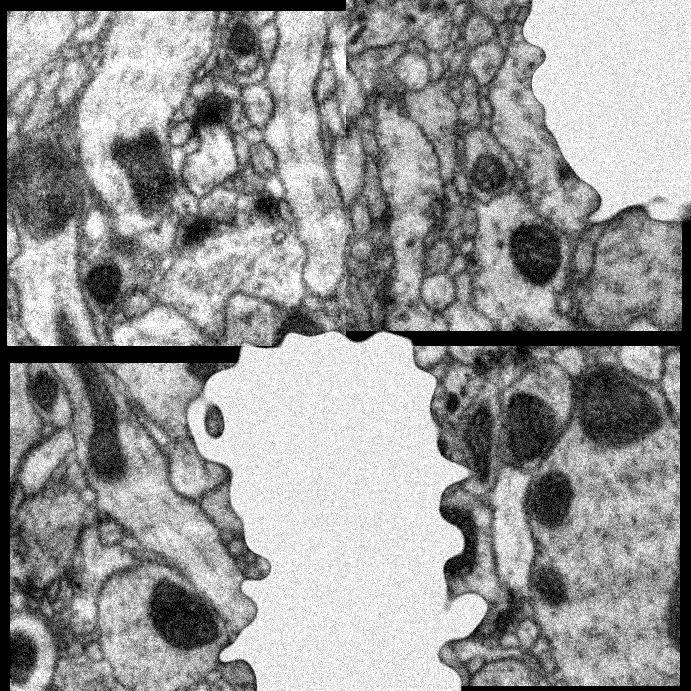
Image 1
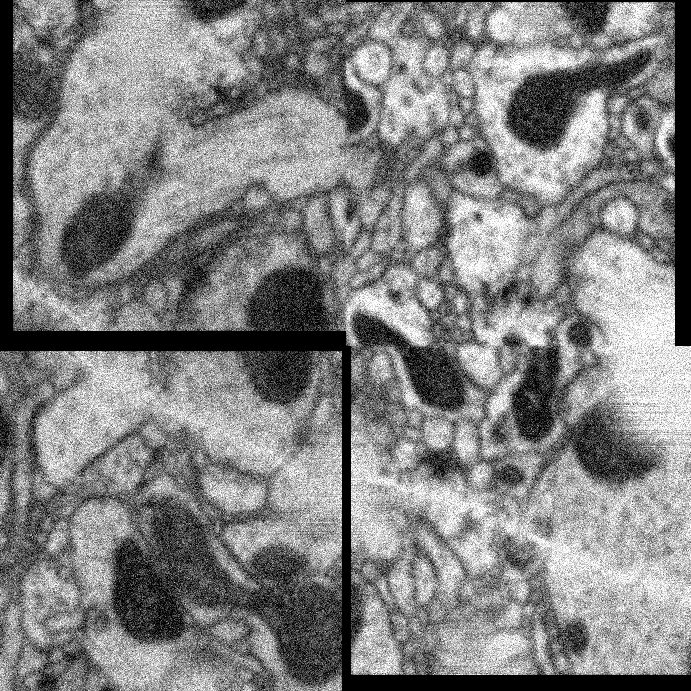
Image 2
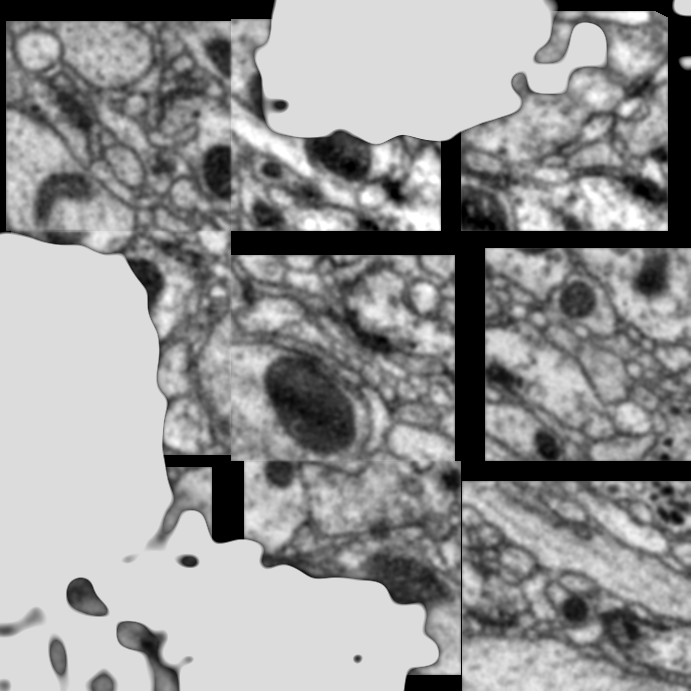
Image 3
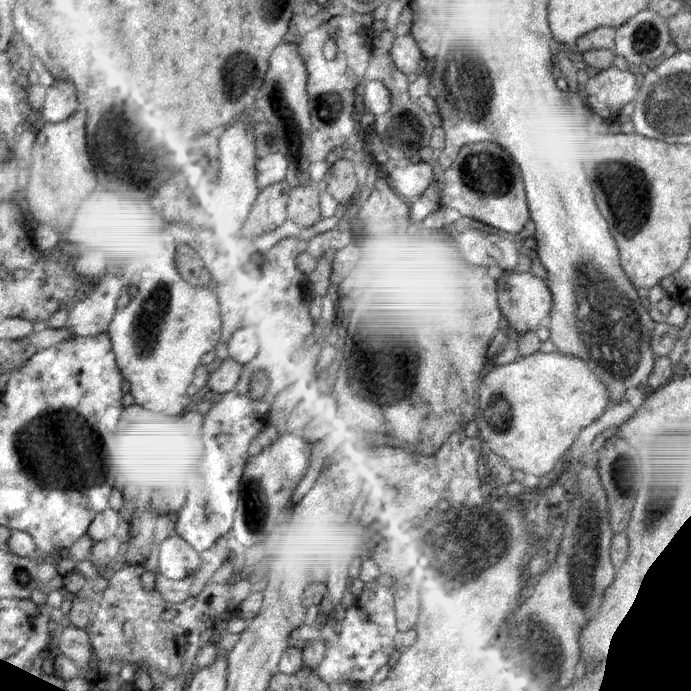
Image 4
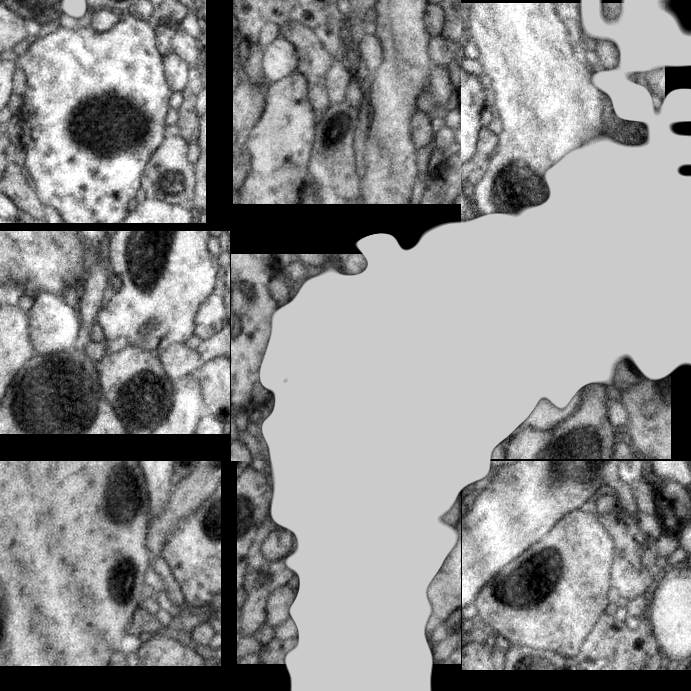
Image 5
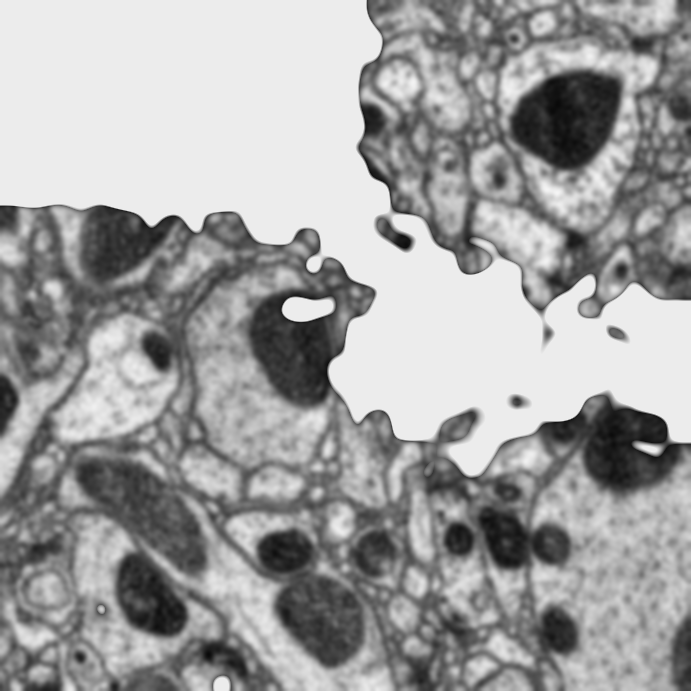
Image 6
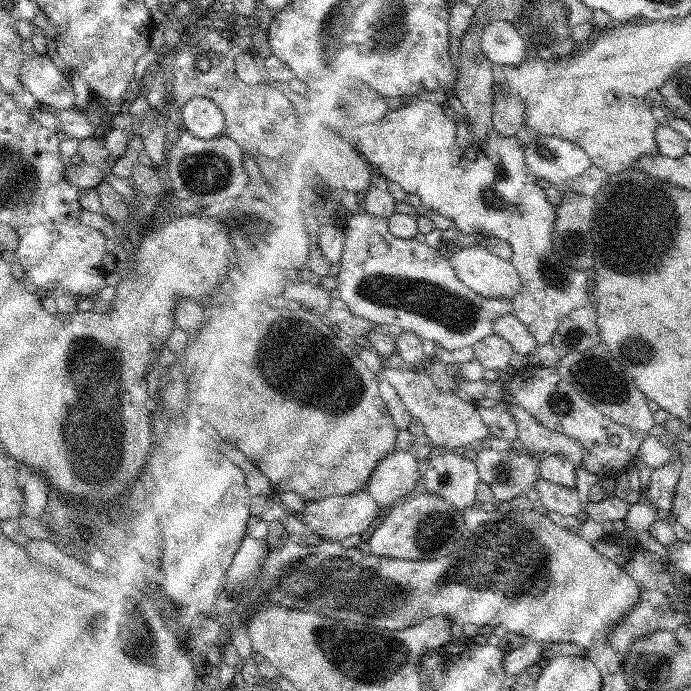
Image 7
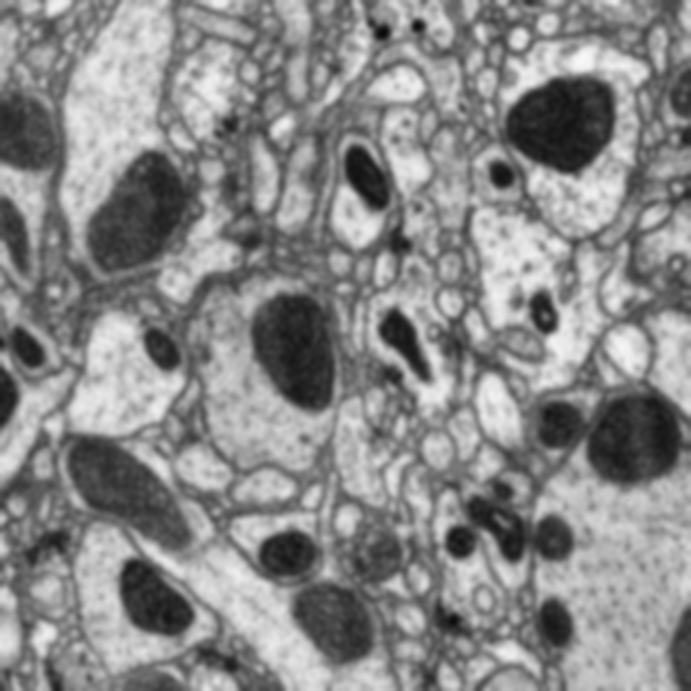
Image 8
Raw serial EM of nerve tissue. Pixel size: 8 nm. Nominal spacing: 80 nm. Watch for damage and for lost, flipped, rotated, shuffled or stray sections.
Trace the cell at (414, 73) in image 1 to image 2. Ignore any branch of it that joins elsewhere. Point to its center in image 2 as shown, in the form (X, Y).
(373, 60)

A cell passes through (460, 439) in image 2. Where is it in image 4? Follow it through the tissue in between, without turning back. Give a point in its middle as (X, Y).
(268, 213)

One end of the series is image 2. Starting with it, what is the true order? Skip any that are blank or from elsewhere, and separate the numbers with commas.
2, 7, 6, 8, 4, 5, 3, 1

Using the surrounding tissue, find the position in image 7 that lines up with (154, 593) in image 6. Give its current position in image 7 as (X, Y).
(368, 645)

